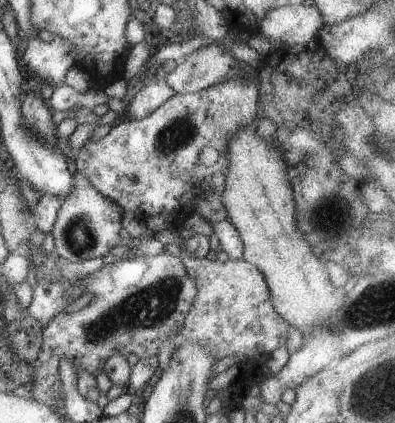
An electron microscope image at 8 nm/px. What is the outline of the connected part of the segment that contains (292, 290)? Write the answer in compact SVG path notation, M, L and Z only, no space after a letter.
M256 124L240 129L231 140L227 150L228 170L226 186L222 193L222 202L226 207L228 218L240 233L243 242L243 258L254 265L265 278L269 288L272 304L276 312L290 325L298 329L304 336L314 327L328 321L342 305L347 287L338 288L330 281L324 261L320 260L302 238L298 230L294 208L294 195L288 182L286 163L275 147L271 147L266 138L258 138Z

